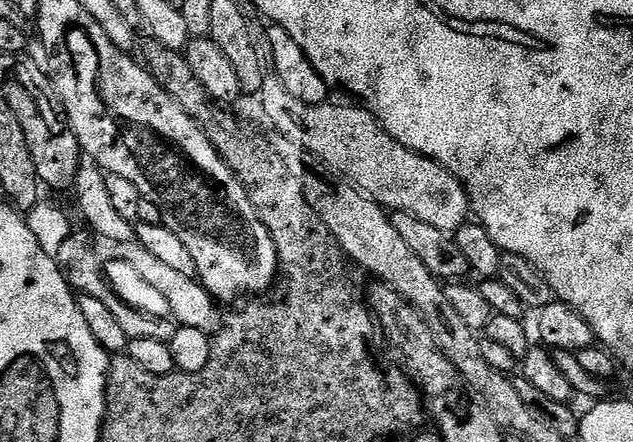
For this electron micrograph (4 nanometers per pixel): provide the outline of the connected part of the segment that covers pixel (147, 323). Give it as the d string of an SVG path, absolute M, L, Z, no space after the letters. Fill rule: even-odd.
M71 232L67 236L67 240L63 244L63 248L59 248L59 252L55 255L57 266L61 273L64 274L66 282L77 294L86 294L87 296L95 296L95 300L101 301L106 308L111 311L115 320L119 320L119 325L123 328L123 332L128 338L138 338L139 340L163 340L169 342L175 336L177 326L174 325L168 317L165 318L148 318L141 310L136 310L133 306L121 302L121 298L115 291L109 287L107 279L101 275L103 263L93 251L93 242L88 233L77 234Z

